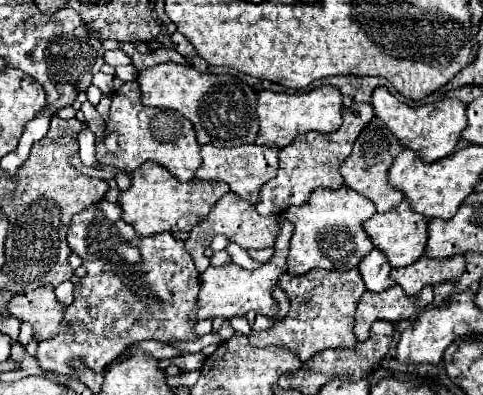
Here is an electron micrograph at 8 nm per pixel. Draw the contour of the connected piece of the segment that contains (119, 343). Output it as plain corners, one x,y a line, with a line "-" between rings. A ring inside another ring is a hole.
103,199
71,219
67,241
69,241
71,253
81,257
83,267
87,269
87,277
83,277
81,283
75,285
75,291
73,291
75,299
65,309
59,333
39,343
35,359
39,361
39,367
43,371
79,379
77,371
73,369
73,361
77,359
85,361
85,365
89,365
89,369
93,369
95,373
101,373
105,365
117,359
123,353
123,349
133,343
139,343
145,339
155,339
161,343
197,339
197,335
193,333
193,327
197,323
193,315
200,290
200,274
181,241
181,239
186,240
189,234
175,233
174,236
179,238
175,239
171,233
163,231
151,237
143,237
133,229
133,225
125,223
121,217
113,221
113,213
119,213
119,211
121,207
117,203
109,203
-
131,249
135,249
135,255
137,255
133,261
127,257
127,251

